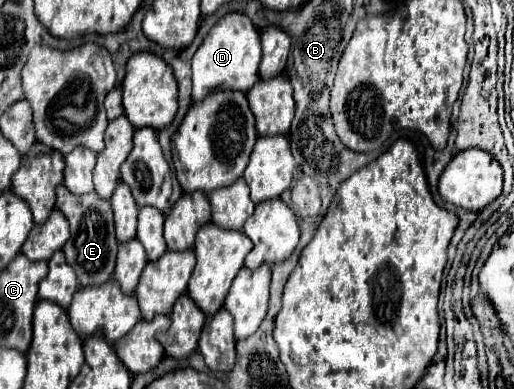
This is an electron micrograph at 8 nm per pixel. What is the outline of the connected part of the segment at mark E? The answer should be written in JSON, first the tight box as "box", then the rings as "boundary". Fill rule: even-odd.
{"box":[57,184,117,286],"boundary":[[[63,184],[57,188],[57,208],[65,214],[71,226],[69,242],[65,242],[63,252],[73,266],[79,286],[99,286],[113,276],[115,256],[117,256],[117,238],[113,228],[113,210],[109,200],[103,200],[99,194],[91,192],[85,196],[71,194]]]}

